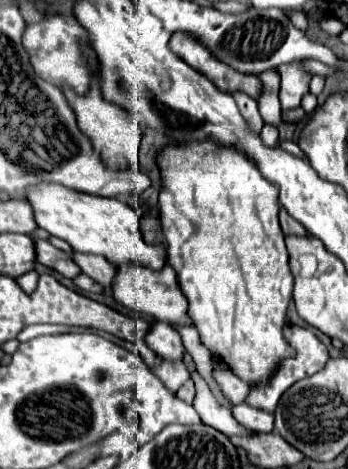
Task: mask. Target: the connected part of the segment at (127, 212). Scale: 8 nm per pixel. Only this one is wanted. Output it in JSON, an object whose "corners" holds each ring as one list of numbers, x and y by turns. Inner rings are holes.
{"corners":[[41,183,27,189,27,201,33,207,35,223,53,237,67,241,75,251,103,255,113,265,121,265,125,261,149,265,153,269,161,269,161,265,165,265,163,245,153,247,145,243,137,225,137,211,119,199,85,195,57,183]]}

